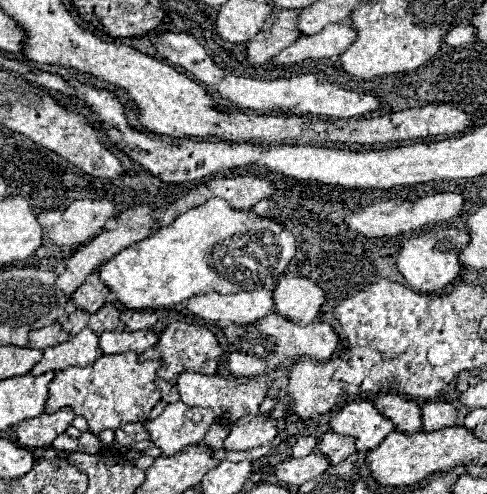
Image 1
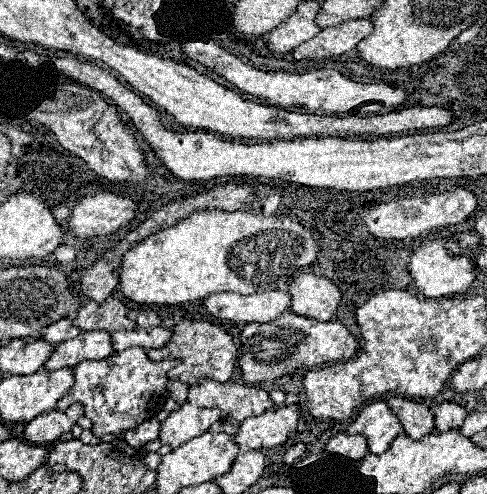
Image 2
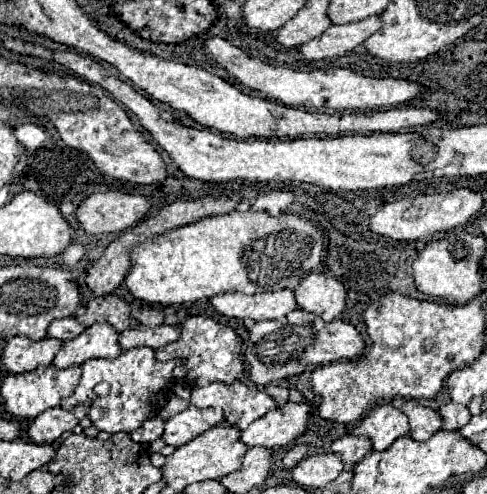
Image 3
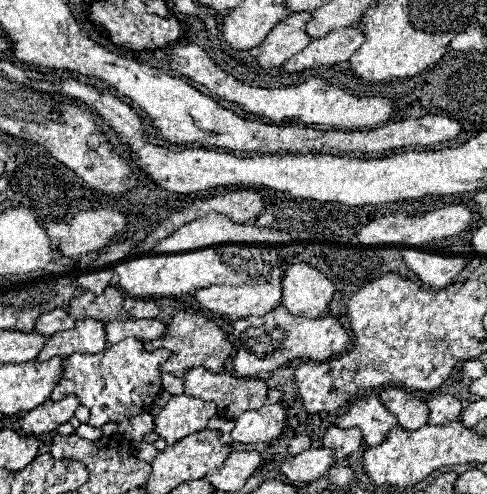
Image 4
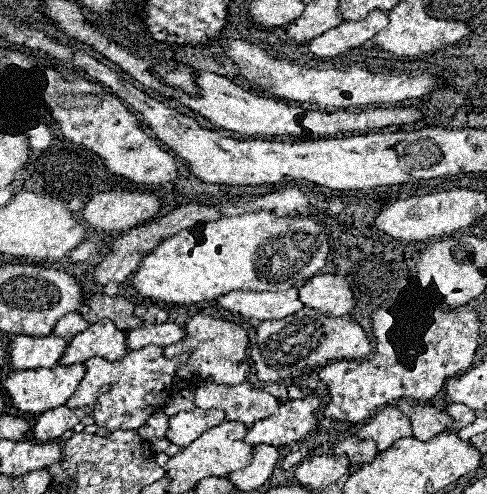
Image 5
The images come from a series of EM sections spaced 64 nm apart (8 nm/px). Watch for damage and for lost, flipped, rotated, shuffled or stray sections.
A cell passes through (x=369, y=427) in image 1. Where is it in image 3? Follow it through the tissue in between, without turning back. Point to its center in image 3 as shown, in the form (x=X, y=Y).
(x=383, y=425)

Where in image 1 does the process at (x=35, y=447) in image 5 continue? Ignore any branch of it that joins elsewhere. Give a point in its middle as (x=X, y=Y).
(x=3, y=459)

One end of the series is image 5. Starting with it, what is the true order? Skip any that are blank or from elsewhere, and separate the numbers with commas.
5, 3, 2, 4, 1

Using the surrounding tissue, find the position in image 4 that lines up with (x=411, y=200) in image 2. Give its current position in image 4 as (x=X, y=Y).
(x=411, y=215)

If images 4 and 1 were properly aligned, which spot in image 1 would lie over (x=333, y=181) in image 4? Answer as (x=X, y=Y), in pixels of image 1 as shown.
(x=333, y=166)

